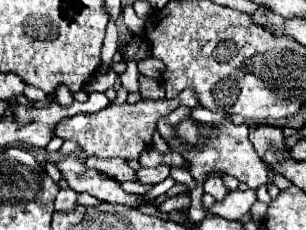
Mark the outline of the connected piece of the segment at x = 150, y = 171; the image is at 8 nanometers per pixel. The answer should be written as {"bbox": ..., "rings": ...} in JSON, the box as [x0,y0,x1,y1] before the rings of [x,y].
{"bbox":[136,164,170,184],"rings":[[[162,164],[162,166],[156,166],[156,168],[140,168],[136,172],[136,176],[142,184],[158,184],[158,182],[162,182],[170,176],[170,166]]]}

